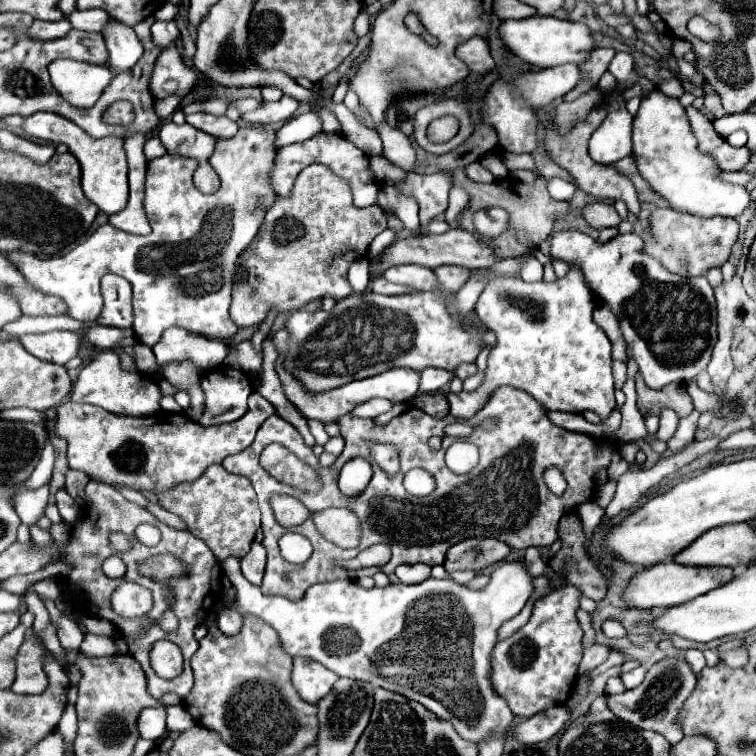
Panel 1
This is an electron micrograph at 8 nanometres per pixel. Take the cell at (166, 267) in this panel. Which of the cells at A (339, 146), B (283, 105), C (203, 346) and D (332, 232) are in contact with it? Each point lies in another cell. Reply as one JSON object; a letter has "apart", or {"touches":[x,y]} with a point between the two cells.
{"A":{"touches":[269,173]},"B":{"touches":[260,125]},"C":{"touches":[188,331]},"D":{"touches":[236,264]}}

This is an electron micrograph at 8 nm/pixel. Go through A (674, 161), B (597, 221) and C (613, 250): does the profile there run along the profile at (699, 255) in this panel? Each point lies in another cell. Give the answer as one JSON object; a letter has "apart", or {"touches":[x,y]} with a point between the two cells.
{"A":{"touches":[700,216]},"B":"apart","C":{"touches":[663,265]}}

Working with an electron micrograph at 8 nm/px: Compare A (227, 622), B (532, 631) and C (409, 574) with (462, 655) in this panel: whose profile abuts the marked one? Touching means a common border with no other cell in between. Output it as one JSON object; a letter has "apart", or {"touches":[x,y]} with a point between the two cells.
{"A":{"touches":[237,611]},"B":{"touches":[494,688]},"C":{"touches":[416,582]}}

